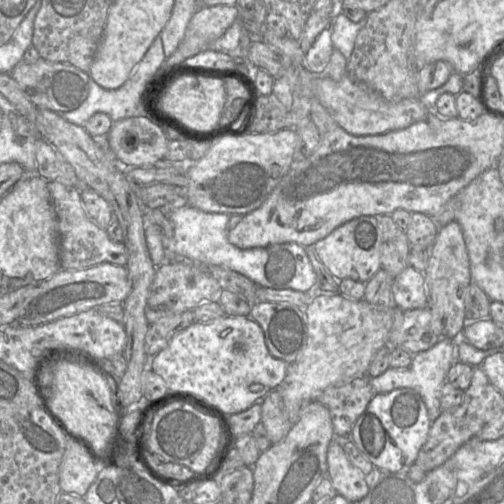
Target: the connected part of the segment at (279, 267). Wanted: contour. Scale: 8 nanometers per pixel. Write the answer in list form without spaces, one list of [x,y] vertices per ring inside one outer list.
[[[191,205],[175,206],[169,214],[174,227],[174,252],[194,262],[217,265],[242,274],[256,283],[273,289],[309,291],[317,276],[304,247],[290,242],[265,248],[240,249],[228,241],[231,214],[204,212]]]

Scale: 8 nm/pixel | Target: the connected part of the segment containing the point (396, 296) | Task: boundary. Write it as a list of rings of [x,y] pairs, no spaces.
[[[407,265],[394,279],[392,298],[395,307],[412,310],[427,306],[423,272]]]

